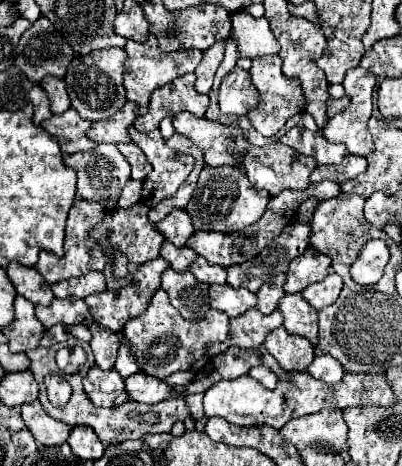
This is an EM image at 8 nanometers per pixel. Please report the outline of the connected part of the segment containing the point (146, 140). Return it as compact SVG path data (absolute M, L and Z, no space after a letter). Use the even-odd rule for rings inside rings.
M130 127L132 141L144 151L146 159L150 161L152 170L144 179L142 199L140 203L146 207L158 205L164 197L176 193L176 189L186 181L190 171L194 169L194 159L190 155L174 153L158 129L150 133L140 133L138 129ZM176 185L176 189L172 189Z

